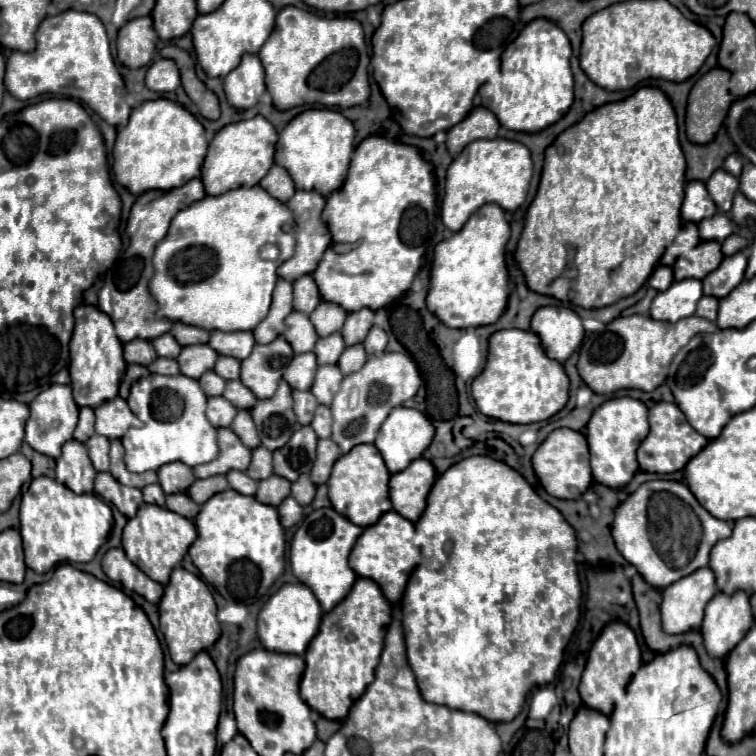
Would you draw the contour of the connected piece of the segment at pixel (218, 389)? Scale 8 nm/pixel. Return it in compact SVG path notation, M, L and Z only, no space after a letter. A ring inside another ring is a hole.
M214 370L206 372L198 382L200 382L206 396L220 396L224 392L224 386L226 386L226 380L220 378Z

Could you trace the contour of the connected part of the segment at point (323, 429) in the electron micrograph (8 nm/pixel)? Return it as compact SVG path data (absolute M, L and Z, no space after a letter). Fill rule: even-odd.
M318 406L314 412L314 420L310 424L318 438L330 438L330 426L332 426L332 412L328 406Z

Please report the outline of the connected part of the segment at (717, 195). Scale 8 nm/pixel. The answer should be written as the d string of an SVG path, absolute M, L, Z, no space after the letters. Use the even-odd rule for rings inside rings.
M720 168L712 174L712 178L706 182L706 186L708 186L708 192L712 194L712 200L716 202L718 210L730 212L732 198L738 192L738 178L728 174L724 168Z

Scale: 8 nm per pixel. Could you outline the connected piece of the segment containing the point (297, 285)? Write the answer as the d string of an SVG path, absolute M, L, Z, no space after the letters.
M310 274L294 280L294 310L304 310L304 314L310 314L320 300L318 286Z

